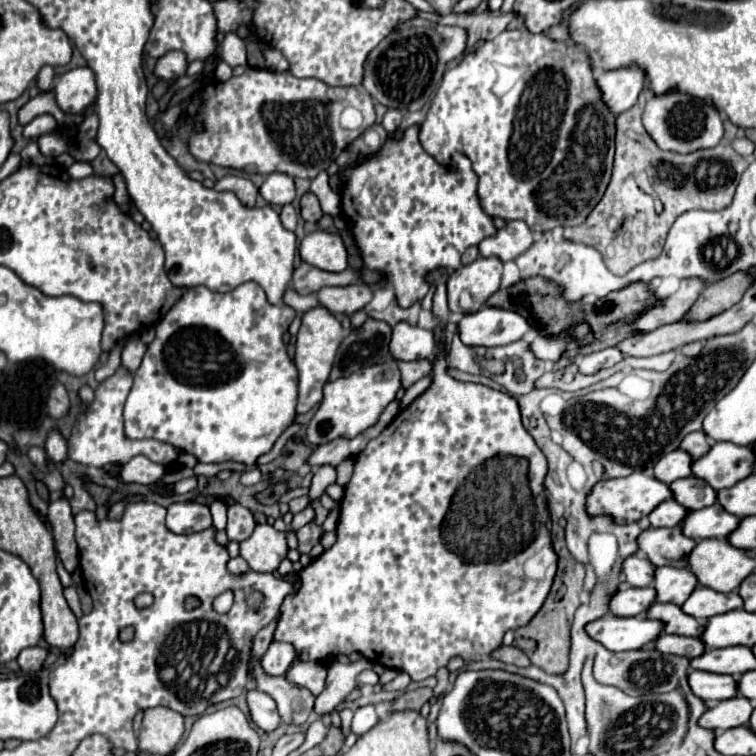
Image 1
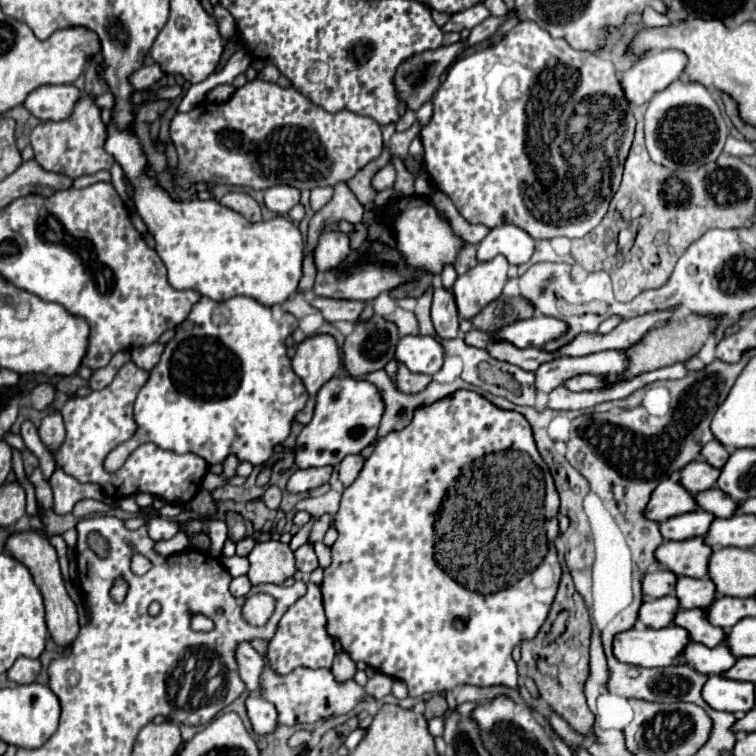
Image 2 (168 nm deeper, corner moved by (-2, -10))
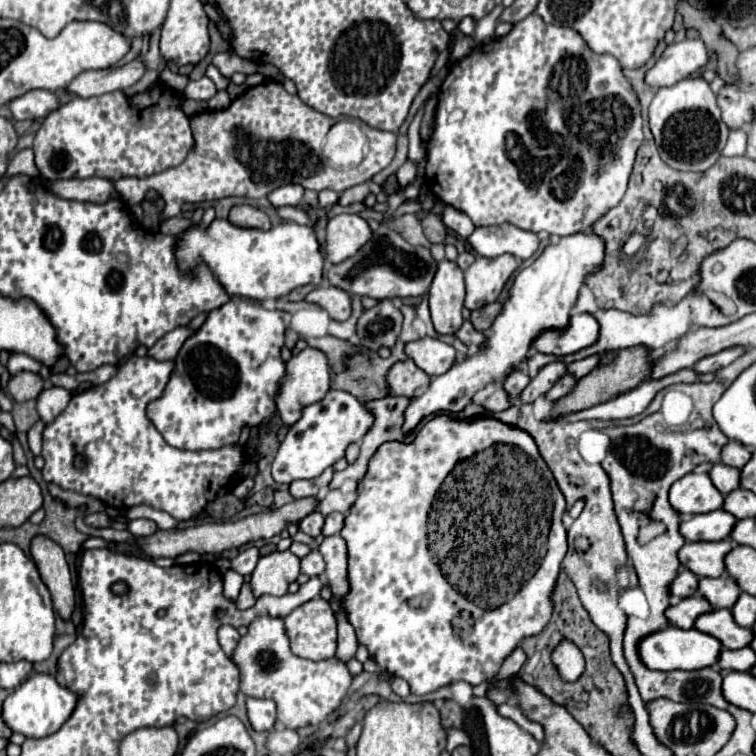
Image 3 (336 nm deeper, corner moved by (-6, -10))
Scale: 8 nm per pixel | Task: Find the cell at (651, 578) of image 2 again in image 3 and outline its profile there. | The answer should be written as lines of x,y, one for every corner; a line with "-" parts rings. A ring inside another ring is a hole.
682,570
668,586
670,594
672,596
678,596
678,598
686,598
686,596
692,596
696,592
696,586
698,586
698,576
694,576
694,572
690,570

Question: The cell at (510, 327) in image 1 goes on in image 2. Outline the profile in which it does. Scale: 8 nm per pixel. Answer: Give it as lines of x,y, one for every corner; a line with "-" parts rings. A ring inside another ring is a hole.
534,316
528,320
514,322
496,332
498,340
508,340
518,348
542,348
546,342
556,340
568,332
568,324
564,320
552,316

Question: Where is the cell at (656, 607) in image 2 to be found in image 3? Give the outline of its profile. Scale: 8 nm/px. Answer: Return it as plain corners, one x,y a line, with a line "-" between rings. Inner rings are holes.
694,594
694,596
682,598
678,604
668,606
664,616
672,626
682,628
682,630
690,630
694,626
694,620
702,612
708,612
708,610
710,610
710,604
706,604
706,600
702,600
702,596

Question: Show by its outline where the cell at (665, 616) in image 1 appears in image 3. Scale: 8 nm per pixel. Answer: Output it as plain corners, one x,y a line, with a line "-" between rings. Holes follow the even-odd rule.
710,610
696,618
696,630
714,636
724,648
744,648
750,644
750,630
734,624
730,610

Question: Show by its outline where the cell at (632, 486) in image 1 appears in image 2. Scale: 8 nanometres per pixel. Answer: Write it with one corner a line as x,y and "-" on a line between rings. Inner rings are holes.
664,480
652,492
652,498
646,506
646,516
650,520
662,522
686,512
698,510
694,496
676,480

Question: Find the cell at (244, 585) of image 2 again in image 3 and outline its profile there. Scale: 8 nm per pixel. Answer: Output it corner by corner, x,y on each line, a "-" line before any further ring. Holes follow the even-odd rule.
244,582
242,588
240,588
240,594
236,598
236,606
238,608
250,608
250,606
254,606
254,602
256,602
256,598
252,594
252,588
250,588
248,582

